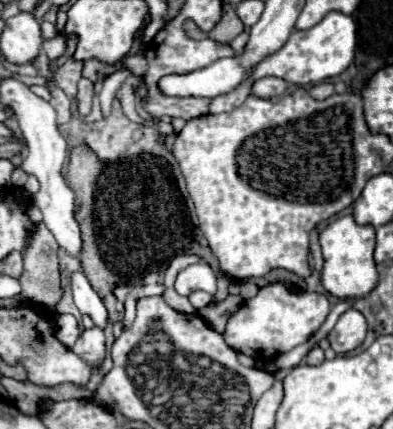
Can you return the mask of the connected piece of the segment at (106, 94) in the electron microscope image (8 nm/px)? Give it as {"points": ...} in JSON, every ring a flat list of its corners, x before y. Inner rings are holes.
{"points":[[117,70,113,76,109,76,109,78,105,80,103,90,101,90,101,94,99,94,101,108,103,108,103,116,107,116,107,114,111,112,111,102,113,102,113,98,115,98,121,82,127,78,127,74,129,74,127,70]]}

